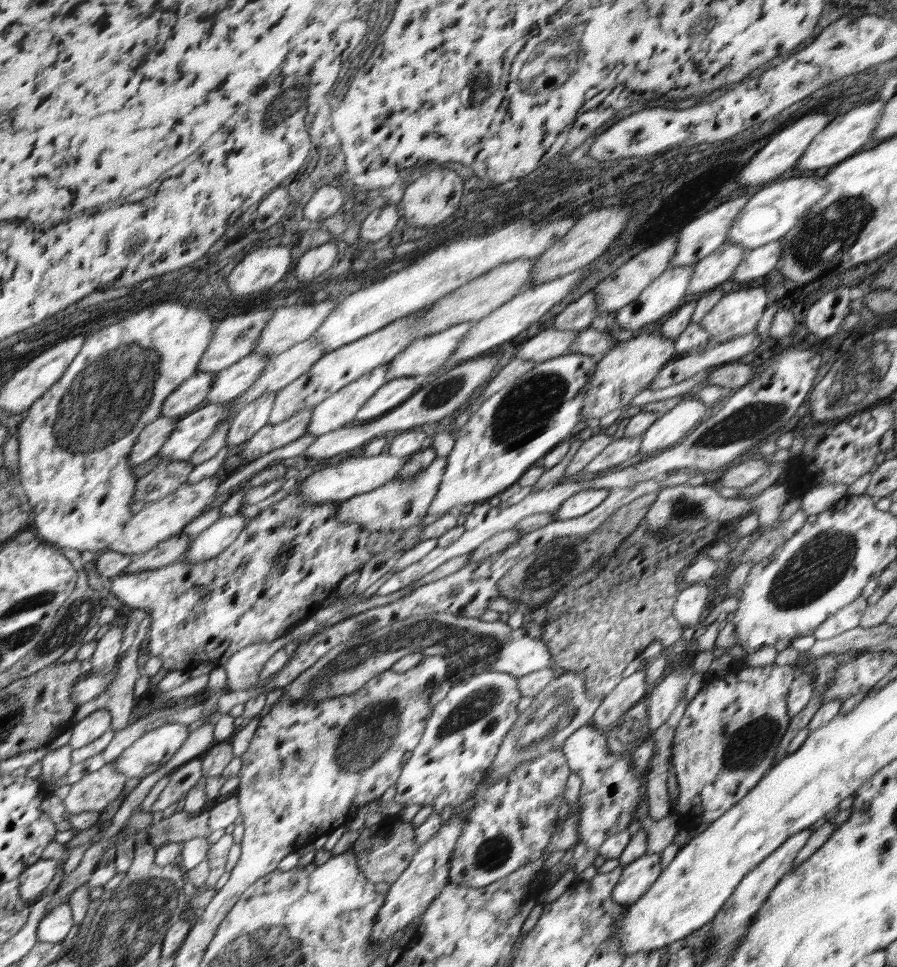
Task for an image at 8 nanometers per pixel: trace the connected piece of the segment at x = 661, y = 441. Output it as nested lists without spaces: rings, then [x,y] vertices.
[[[690,398],[662,414],[643,433],[640,454],[650,456],[655,450],[665,450],[678,442],[705,418],[707,407],[698,398]]]

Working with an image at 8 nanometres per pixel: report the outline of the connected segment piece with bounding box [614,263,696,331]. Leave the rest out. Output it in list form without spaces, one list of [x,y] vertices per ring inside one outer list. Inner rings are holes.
[[[696,263],[688,267],[667,268],[646,288],[637,300],[615,311],[620,328],[635,331],[644,329],[666,313],[672,313],[683,303],[684,294],[692,280]]]

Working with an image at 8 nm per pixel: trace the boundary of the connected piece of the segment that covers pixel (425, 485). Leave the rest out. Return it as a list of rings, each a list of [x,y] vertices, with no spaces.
[[[437,457],[424,471],[414,475],[413,479],[396,477],[374,490],[356,494],[349,500],[339,503],[337,517],[341,523],[350,523],[364,533],[411,530],[427,515],[430,503],[440,489],[441,479],[447,466],[446,457]]]

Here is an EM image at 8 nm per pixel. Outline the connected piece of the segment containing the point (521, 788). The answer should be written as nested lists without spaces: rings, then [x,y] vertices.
[[[559,749],[532,758],[478,797],[475,806],[467,812],[465,826],[454,847],[453,857],[450,860],[450,885],[462,885],[468,888],[488,887],[500,878],[504,879],[505,876],[518,871],[518,868],[538,861],[544,855],[553,838],[556,814],[562,804],[566,780],[569,780],[568,776],[571,775],[566,764],[568,758],[564,756],[565,754]]]

